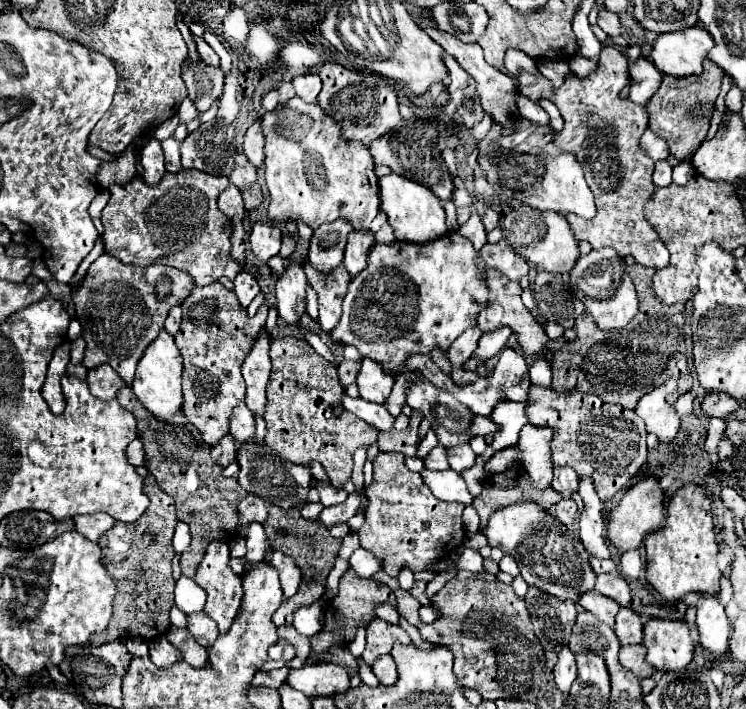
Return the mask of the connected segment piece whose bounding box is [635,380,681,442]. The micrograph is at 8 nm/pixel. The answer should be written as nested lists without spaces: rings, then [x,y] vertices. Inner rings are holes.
[[[669,380],[667,384],[645,394],[635,408],[635,412],[645,420],[647,432],[653,432],[659,438],[659,442],[671,442],[679,430],[679,414],[665,400],[673,390],[675,384]]]

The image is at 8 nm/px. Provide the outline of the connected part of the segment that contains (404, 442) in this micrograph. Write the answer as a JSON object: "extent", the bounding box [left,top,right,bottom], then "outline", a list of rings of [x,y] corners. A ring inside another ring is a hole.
{"extent":[377,412,421,456],"outline":[[[413,412],[409,418],[409,428],[407,430],[387,430],[379,432],[377,444],[381,452],[401,452],[405,456],[415,456],[417,452],[417,428],[421,422],[421,414]]]}

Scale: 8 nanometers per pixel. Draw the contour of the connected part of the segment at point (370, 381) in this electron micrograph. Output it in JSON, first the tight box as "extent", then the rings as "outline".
{"extent":[357,358,393,404],"outline":[[[363,358],[361,372],[357,376],[357,386],[361,392],[361,398],[367,402],[383,404],[393,388],[393,374],[387,374],[383,366],[377,362],[371,362],[369,358]]]}

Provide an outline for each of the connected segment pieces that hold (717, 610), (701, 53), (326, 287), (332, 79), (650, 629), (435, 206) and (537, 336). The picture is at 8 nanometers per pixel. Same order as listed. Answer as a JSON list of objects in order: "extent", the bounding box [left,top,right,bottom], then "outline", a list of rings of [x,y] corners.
[{"extent":[697,596,729,656],"outline":[[[701,596],[697,602],[697,628],[701,636],[701,644],[713,654],[723,656],[729,646],[729,620],[725,616],[725,608],[717,600],[717,596]]]},{"extent":[649,26,713,78],"outline":[[[693,26],[681,32],[659,34],[651,44],[649,58],[661,74],[673,78],[699,76],[701,64],[713,46],[711,34],[701,26]]]},{"extent":[303,262,351,332],"outline":[[[307,262],[303,266],[305,266],[305,274],[309,278],[309,284],[319,294],[319,324],[321,324],[321,330],[331,332],[341,318],[341,304],[343,304],[343,298],[347,294],[347,286],[351,282],[351,276],[347,274],[347,270],[343,266],[335,268],[329,274],[317,272]]]},{"extent":[319,62,401,146],"outline":[[[327,62],[321,66],[319,76],[323,80],[323,90],[319,94],[319,106],[333,118],[339,120],[343,136],[347,140],[359,140],[369,146],[373,140],[391,132],[401,116],[397,108],[397,92],[387,86],[387,80],[377,74],[347,70],[337,62]]]},{"extent":[641,620,693,672],"outline":[[[647,620],[641,644],[647,648],[647,664],[661,672],[683,670],[693,660],[689,626],[679,620]]]},{"extent":[379,174,447,244],"outline":[[[387,174],[379,178],[379,198],[381,198],[379,208],[387,214],[387,220],[397,240],[425,244],[447,232],[441,200],[435,194],[431,194],[431,190],[427,190],[425,186],[419,186],[399,174]]]},{"extent":[479,270,547,356],"outline":[[[487,270],[487,282],[489,282],[489,292],[491,292],[491,300],[487,300],[487,308],[479,312],[479,328],[483,332],[493,332],[501,326],[509,326],[515,334],[517,340],[525,352],[525,356],[541,356],[541,350],[547,344],[547,334],[543,330],[543,326],[531,316],[531,312],[525,308],[525,304],[521,302],[521,286],[513,280],[509,280],[505,274],[501,274],[499,270]]]}]

